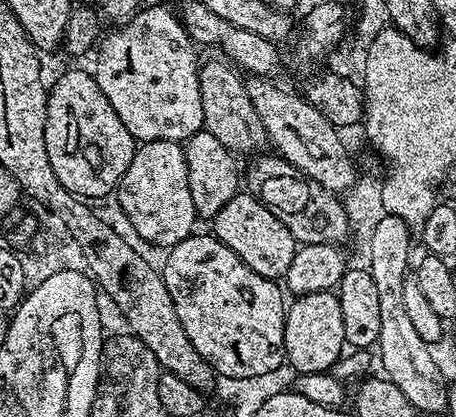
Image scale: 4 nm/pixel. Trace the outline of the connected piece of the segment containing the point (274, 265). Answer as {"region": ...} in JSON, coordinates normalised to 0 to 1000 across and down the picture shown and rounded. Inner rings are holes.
{"region":[[[526,463],[476,511],[467,528],[467,561],[482,573],[555,655],[572,655],[572,664],[583,669],[618,671],[627,662],[634,635],[643,626],[651,600],[651,576],[643,559],[599,511],[588,496],[557,468],[548,463]]]}

